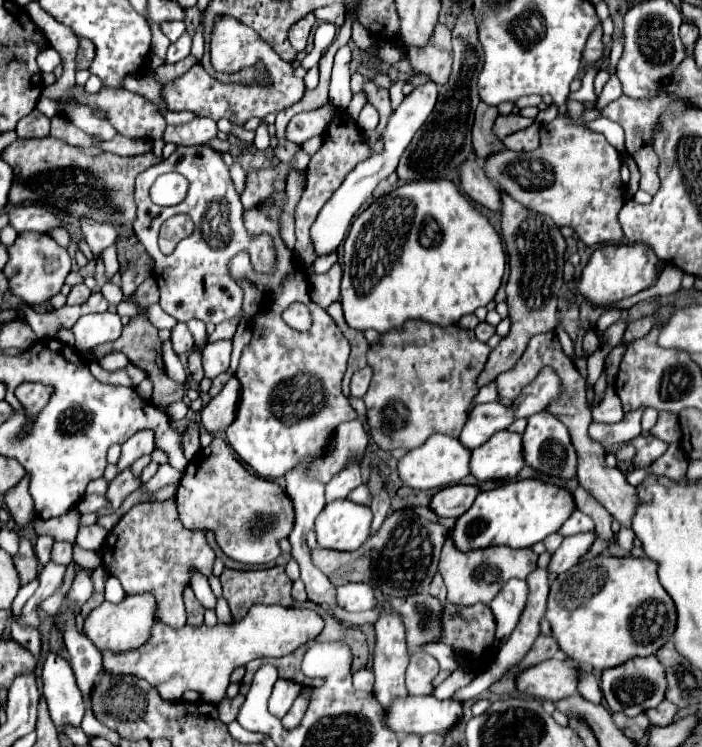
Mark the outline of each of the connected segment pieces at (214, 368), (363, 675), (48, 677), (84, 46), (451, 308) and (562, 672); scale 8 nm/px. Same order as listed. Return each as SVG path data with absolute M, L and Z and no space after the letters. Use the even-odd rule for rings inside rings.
M221 340L215 344L207 344L203 352L203 368L207 378L215 378L221 372L229 368L229 358L231 358L231 342Z
M367 668L353 674L353 686L357 690L363 690L363 692L373 692L373 680L375 678L373 678L371 670L367 670Z
M49 650L43 662L41 680L43 696L57 730L63 730L65 724L79 726L85 714L85 702L81 690L77 688L71 664L55 650Z
M81 38L81 40L79 40L77 58L75 58L77 70L87 70L93 58L95 58L95 46L93 46L93 42L87 40L87 38Z
M415 180L415 182L407 182L405 186L399 186L397 190L393 190L391 194L385 194L385 196L377 198L367 210L363 210L351 222L351 228L349 228L347 238L343 242L341 304L343 304L343 310L345 310L345 320L355 330L363 332L367 328L373 328L379 334L383 334L383 332L387 332L395 326L403 326L405 320L423 320L423 322L439 324L439 326L455 324L461 316L473 314L479 306L487 306L495 298L495 294L501 286L503 272L505 272L505 262L507 262L507 258L505 258L501 236L495 232L495 228L489 224L489 220L471 204L471 200L459 192L459 188L451 180Z
M551 658L521 670L515 676L515 686L527 696L557 702L575 694L577 670L581 668L573 660Z

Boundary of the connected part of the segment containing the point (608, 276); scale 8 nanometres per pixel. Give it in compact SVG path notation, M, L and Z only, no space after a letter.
M633 242L633 244L607 244L599 250L593 252L589 264L585 266L581 278L575 282L577 292L585 296L589 302L595 306L611 304L623 298L629 298L645 288L649 288L659 276L659 258L655 256L653 250L649 250L647 244L643 242Z

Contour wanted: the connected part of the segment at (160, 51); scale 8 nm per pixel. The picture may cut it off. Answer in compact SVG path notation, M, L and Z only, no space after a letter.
M149 24L151 26L151 34L153 34L153 40L151 40L151 52L157 54L161 60L165 60L165 52L169 48L169 40L161 34L161 28L157 24Z

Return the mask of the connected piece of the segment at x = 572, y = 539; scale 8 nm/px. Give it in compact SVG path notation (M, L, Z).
M581 532L575 536L569 536L561 542L561 546L557 548L557 552L551 556L549 562L549 572L553 574L563 574L569 568L573 568L593 546L593 542L597 540L597 532Z

